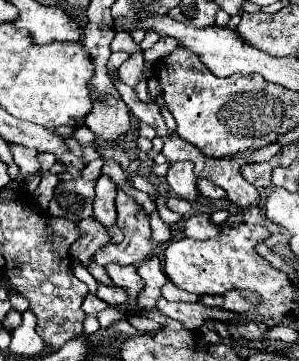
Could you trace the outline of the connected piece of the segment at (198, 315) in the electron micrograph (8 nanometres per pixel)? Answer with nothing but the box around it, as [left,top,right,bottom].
[158,296,222,330]

